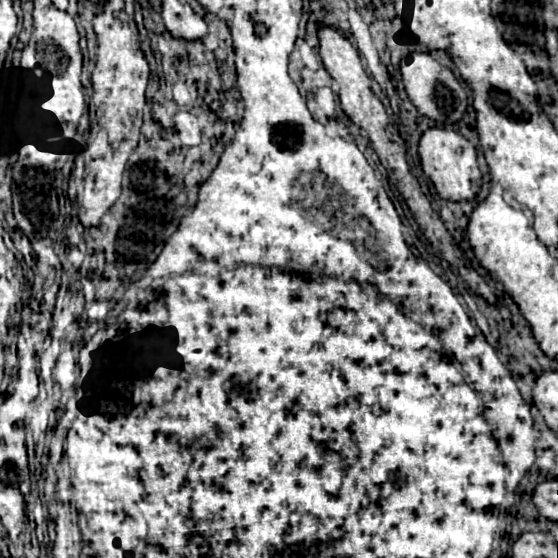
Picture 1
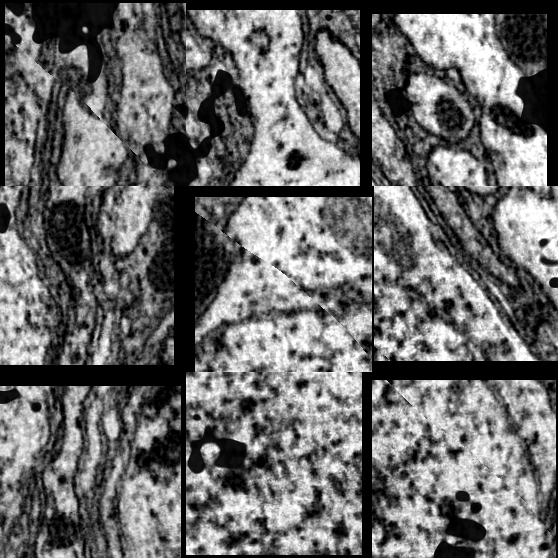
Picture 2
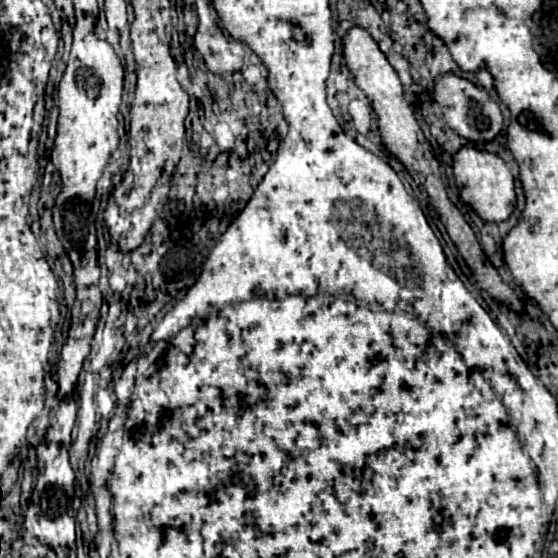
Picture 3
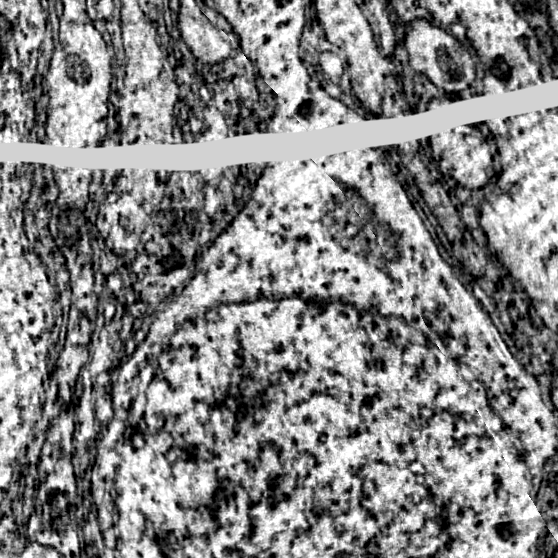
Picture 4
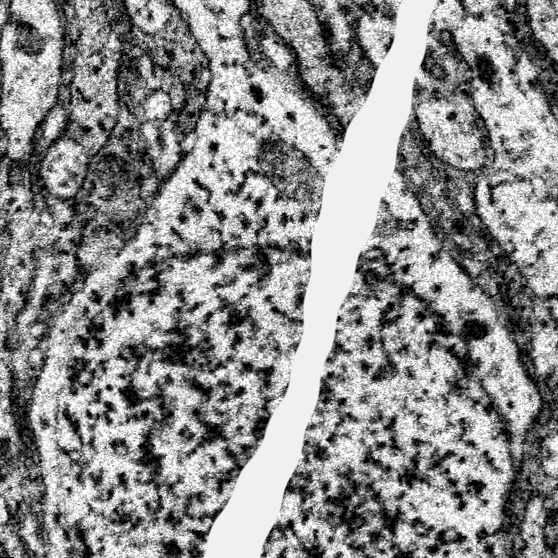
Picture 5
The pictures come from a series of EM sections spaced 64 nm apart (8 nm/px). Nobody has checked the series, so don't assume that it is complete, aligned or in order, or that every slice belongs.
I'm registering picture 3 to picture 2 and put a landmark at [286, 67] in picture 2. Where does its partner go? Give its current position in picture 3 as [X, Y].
[318, 71]

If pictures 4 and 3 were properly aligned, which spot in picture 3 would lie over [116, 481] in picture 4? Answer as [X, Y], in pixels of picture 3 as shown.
[115, 472]

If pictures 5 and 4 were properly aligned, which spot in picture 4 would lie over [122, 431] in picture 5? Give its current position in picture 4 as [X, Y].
[187, 492]

